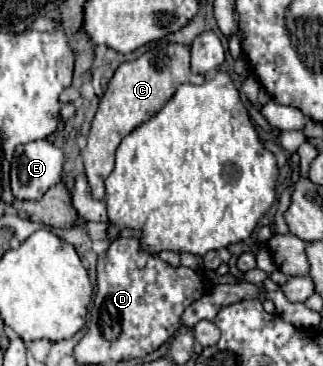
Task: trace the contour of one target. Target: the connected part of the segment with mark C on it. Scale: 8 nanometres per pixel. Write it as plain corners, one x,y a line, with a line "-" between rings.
172,43
160,49
150,49
142,57
122,63
116,69
100,101
100,107
92,121
92,129
88,133
88,143
82,151
86,177
94,199
104,199
104,181
114,169
114,151
120,145
122,137
126,137
140,123
148,121
174,95
176,87
182,83
194,83
194,85
204,83
202,75
194,75
190,71
190,47
186,45

